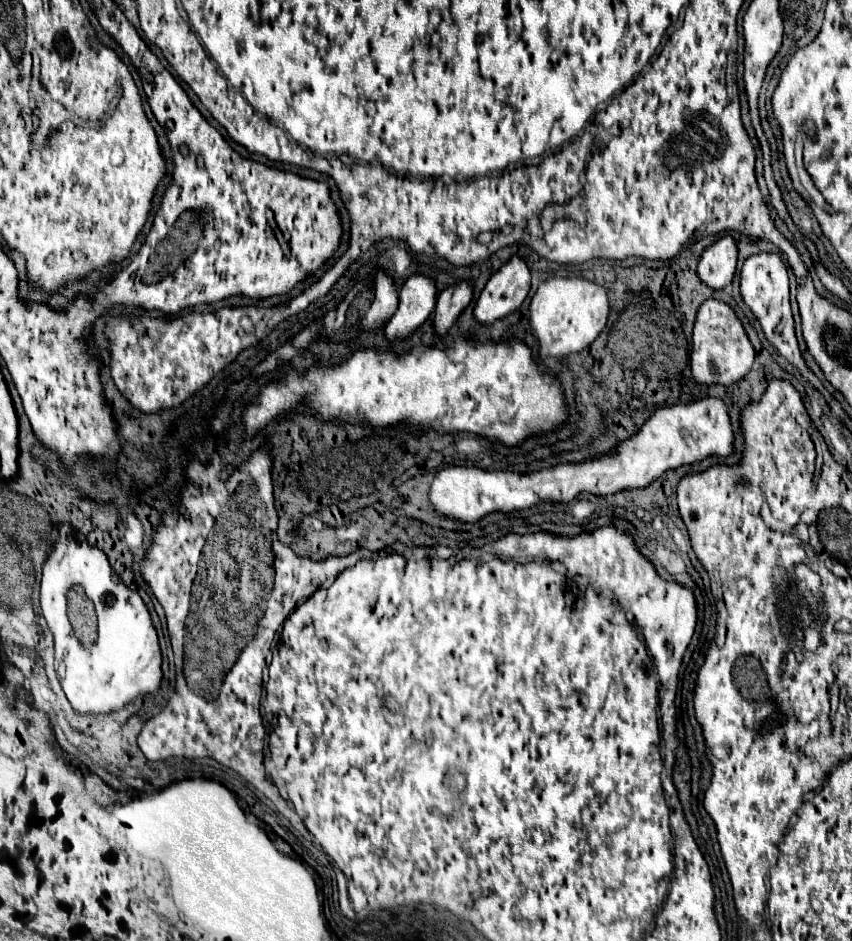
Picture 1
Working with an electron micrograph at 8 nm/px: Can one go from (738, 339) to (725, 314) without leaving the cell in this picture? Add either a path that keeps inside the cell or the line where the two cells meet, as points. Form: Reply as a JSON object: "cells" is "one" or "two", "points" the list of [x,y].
{"cells":"one","points":[[735,326]]}

